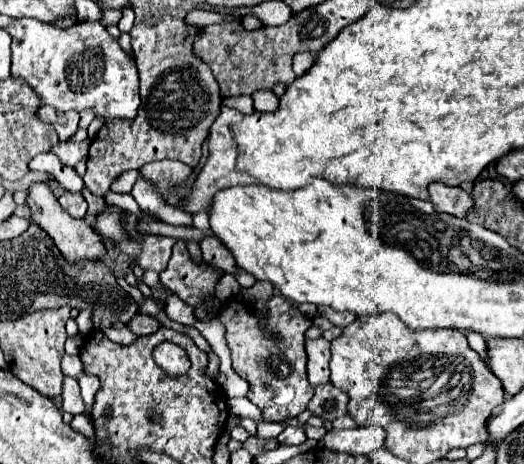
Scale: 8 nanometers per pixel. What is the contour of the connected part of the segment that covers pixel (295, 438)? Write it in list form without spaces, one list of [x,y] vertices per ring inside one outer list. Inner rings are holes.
[[[286,427],[280,435],[278,435],[278,443],[280,445],[300,445],[306,441],[306,431],[300,427]]]

